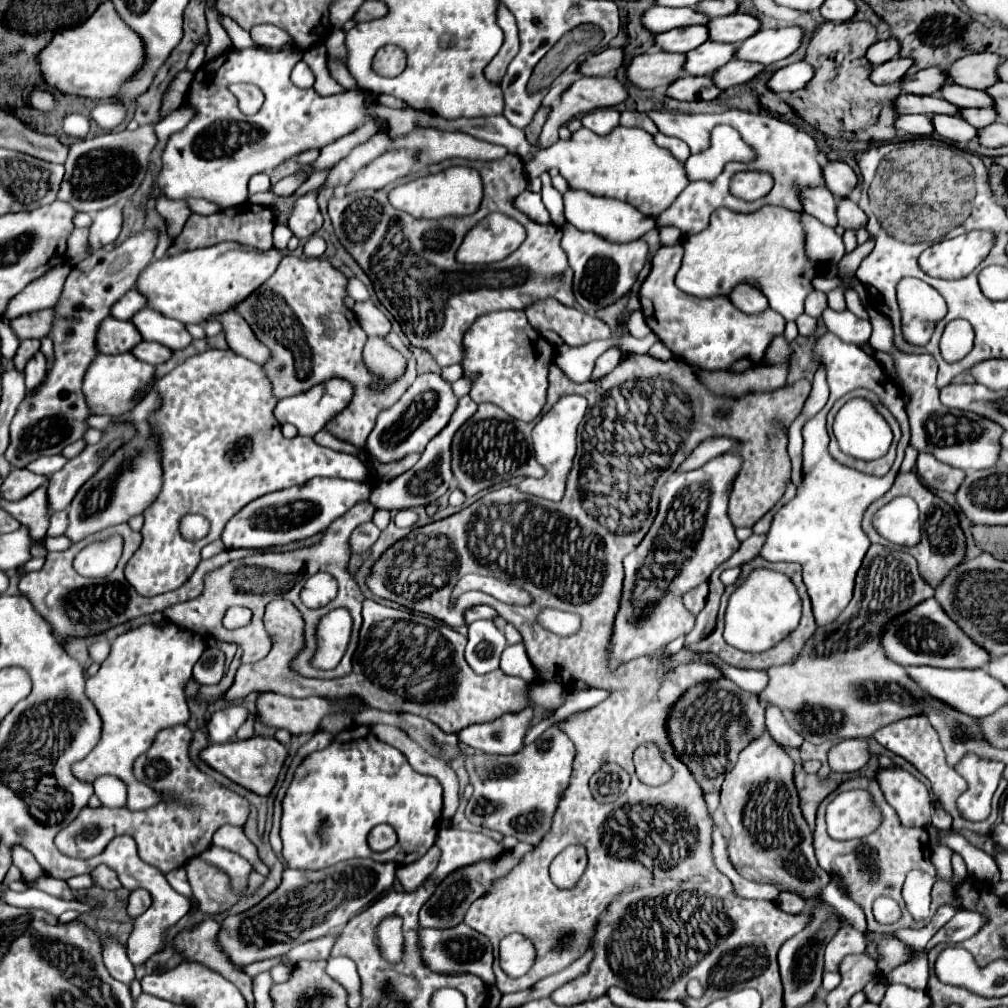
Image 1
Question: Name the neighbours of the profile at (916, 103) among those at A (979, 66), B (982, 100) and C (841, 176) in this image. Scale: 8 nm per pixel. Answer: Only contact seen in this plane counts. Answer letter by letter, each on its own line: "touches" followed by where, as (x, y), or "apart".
A: apart
B: touches (948, 101)
C: apart

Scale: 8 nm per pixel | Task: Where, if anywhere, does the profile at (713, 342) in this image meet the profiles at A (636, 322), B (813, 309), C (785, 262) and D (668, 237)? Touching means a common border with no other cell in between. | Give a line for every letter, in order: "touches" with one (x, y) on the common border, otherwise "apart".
A: touches (645, 320)
B: apart
C: touches (683, 290)
D: touches (670, 245)

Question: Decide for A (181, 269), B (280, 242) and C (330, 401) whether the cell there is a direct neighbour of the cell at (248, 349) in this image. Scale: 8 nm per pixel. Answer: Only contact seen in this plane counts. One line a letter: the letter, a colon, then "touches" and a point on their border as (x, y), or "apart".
A: touches (222, 313)
B: apart
C: apart

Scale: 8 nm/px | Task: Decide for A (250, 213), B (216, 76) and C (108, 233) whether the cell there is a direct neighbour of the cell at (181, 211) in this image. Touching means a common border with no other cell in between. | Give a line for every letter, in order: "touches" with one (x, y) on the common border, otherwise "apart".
A: touches (183, 226)
B: touches (171, 198)
C: apart

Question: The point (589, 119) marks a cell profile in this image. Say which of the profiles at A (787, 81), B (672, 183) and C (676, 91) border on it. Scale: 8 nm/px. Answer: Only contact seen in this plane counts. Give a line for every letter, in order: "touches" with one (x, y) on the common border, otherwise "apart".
A: apart
B: touches (599, 134)
C: apart

